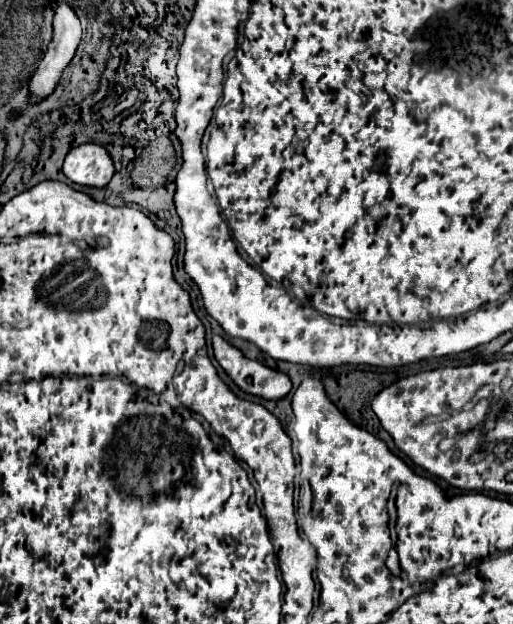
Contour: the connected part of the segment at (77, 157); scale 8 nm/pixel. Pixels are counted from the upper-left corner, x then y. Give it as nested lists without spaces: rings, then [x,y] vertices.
[[[83,143],[67,153],[63,173],[77,185],[105,187],[111,181],[115,167],[105,147],[97,143]]]

